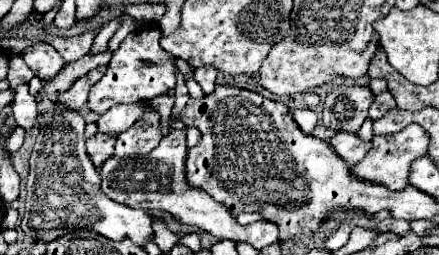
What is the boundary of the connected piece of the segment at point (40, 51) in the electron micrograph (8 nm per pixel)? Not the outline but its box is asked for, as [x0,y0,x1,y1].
[19,42,65,78]

